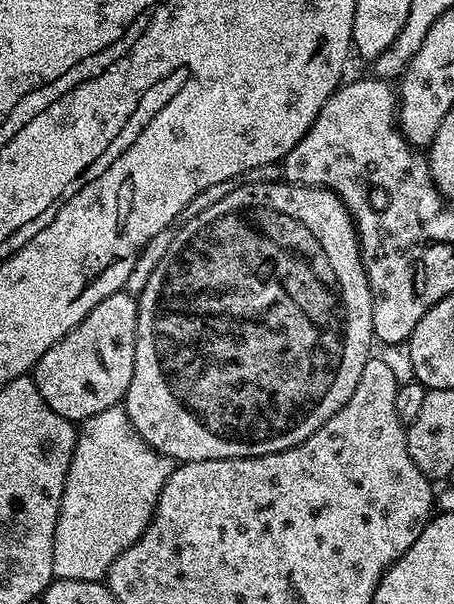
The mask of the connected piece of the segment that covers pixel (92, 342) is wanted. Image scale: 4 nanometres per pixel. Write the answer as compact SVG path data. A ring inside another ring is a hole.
M123 289L104 297L80 325L76 325L35 365L32 378L40 397L60 417L81 421L104 409L119 406L126 398L136 361L138 301Z

